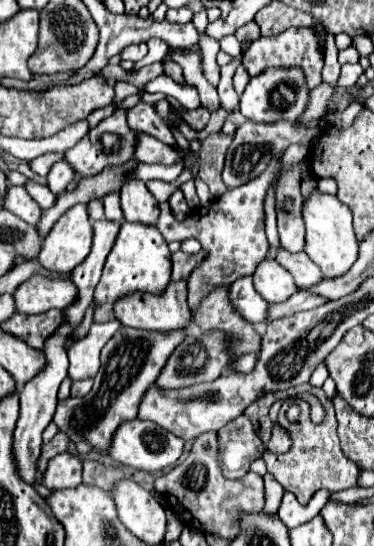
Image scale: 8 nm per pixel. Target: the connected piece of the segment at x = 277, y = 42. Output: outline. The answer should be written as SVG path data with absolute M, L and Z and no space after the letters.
M290 28L278 36L270 36L270 38L258 38L252 42L252 46L248 48L248 52L244 54L242 64L246 66L246 70L250 72L250 76L258 76L268 68L300 68L308 80L308 88L316 88L322 78L322 66L324 66L324 50L320 46L320 38L316 34L314 28Z

